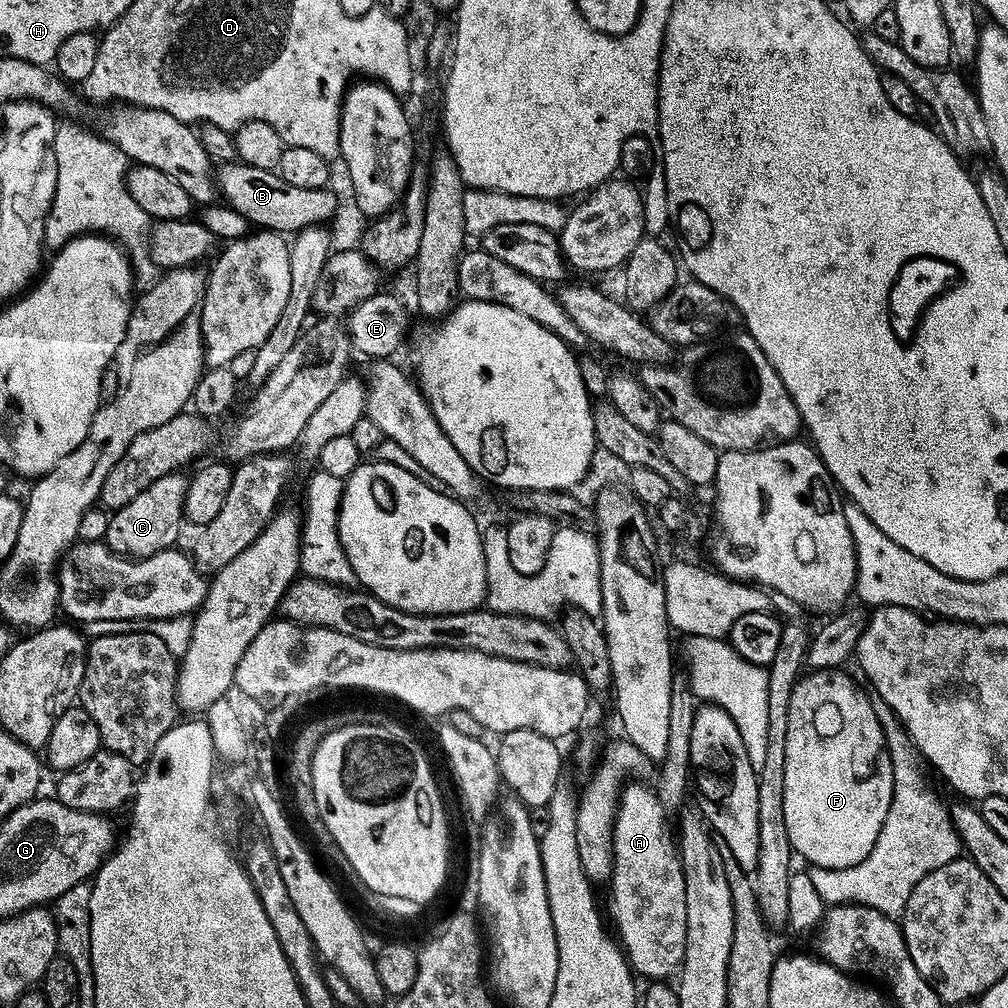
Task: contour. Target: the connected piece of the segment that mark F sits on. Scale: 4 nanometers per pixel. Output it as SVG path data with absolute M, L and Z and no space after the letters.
M821 668L807 673L801 680L797 679L792 686L792 697L789 704L789 736L786 738L785 758L785 792L784 812L786 830L789 832L789 842L792 851L797 857L805 856L809 865L817 868L849 868L866 854L874 846L878 834L882 830L882 822L886 822L886 814L890 810L892 801L892 763L888 749L884 747L884 731L878 722L878 718L872 709L872 700L862 689L856 688L856 684L840 668Z

